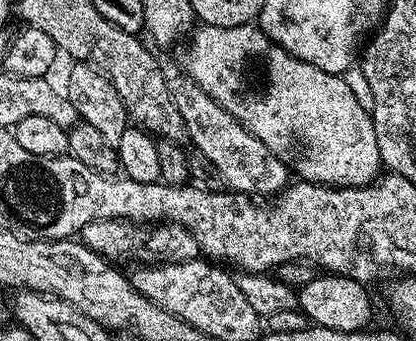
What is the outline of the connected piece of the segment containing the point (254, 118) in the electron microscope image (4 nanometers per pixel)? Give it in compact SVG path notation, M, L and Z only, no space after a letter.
M256 23L230 28L201 26L188 40L184 75L194 80L211 99L219 102L231 118L255 134L255 138L259 138L263 146L275 154L275 158L282 160L296 175L298 172L302 181L335 188L363 188L382 175L379 142L375 138L371 112L359 104L341 74L324 72L319 70L319 66L311 66L295 58Z

